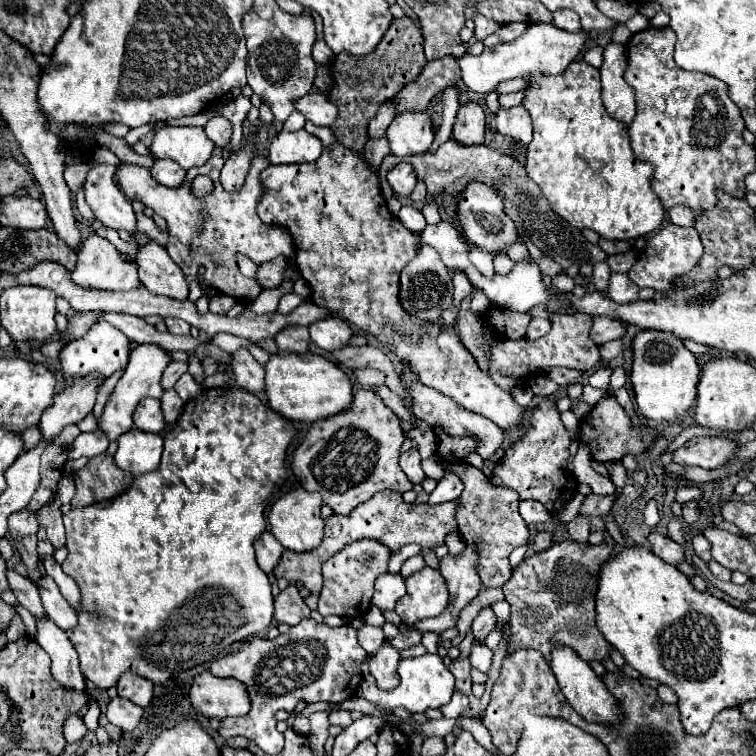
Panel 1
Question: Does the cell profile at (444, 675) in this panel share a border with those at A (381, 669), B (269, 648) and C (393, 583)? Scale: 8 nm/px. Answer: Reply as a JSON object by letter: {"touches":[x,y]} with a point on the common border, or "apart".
{"A":{"touches":[376,680]},"B":{"touches":[361,673]},"C":"apart"}

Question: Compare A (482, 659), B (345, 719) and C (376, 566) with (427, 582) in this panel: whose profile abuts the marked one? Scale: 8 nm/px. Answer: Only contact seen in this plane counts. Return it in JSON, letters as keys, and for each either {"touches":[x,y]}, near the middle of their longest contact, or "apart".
{"A":"apart","B":"apart","C":"apart"}

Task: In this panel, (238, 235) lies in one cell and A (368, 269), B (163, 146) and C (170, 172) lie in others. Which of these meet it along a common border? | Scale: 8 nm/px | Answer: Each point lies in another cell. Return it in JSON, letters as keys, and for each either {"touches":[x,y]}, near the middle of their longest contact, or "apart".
{"A":{"touches":[264,220]},"B":{"touches":[200,165]},"C":{"touches":[165,185]}}

